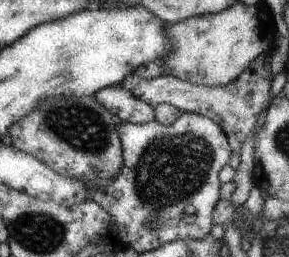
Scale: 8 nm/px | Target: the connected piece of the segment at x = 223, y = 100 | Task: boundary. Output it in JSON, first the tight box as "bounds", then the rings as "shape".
{"bounds":[121,52,272,153],"shape":[[[269,52],[261,53],[239,74],[239,77],[236,77],[235,81],[226,86],[200,86],[167,74],[161,74],[150,80],[129,74],[121,81],[121,85],[146,101],[152,108],[159,104],[171,104],[180,112],[191,112],[212,119],[225,132],[232,151],[240,153],[243,142],[256,129],[258,117],[266,111],[272,99],[270,63]]]}

